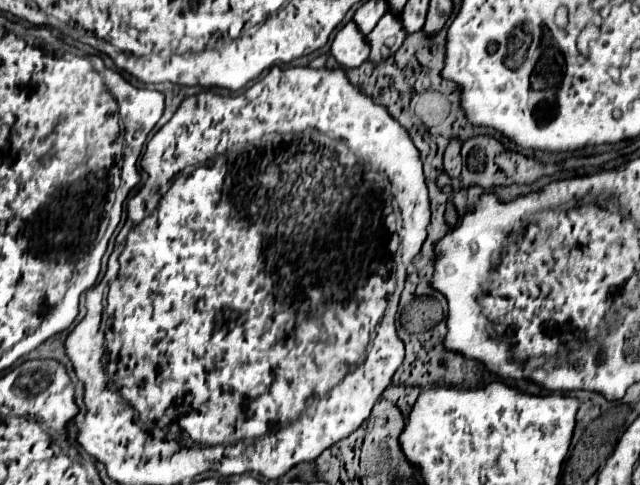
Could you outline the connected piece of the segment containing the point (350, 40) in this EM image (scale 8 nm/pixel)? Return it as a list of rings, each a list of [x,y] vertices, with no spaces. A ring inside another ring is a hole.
[[[348,22],[336,34],[330,52],[342,68],[358,68],[362,62],[368,60],[368,54],[370,54],[366,50],[366,38],[358,34],[358,28],[354,28],[354,22]]]

